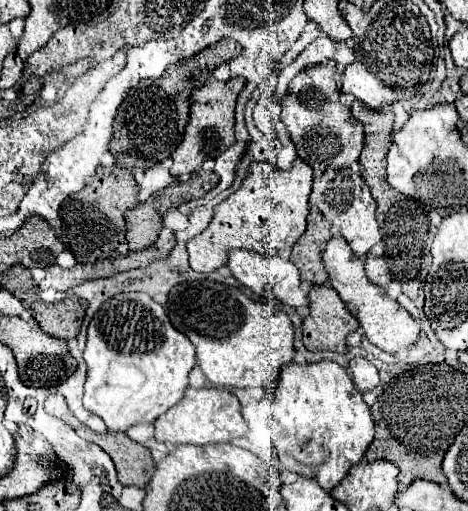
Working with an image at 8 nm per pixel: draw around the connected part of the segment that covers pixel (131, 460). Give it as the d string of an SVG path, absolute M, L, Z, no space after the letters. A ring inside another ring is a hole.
M82 424L76 430L84 440L98 444L110 456L114 461L118 480L123 486L140 486L136 470L141 470L141 488L148 484L155 470L155 463L148 448L140 446L124 434L120 436L120 432L96 434Z

